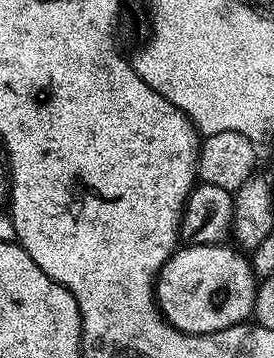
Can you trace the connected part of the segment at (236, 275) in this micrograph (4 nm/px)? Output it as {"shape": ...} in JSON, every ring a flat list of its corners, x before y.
{"shape":[[229,245,180,246,165,261,155,280,155,301,160,314,178,331,186,335,208,335,246,323,255,309,257,276,251,270,250,258,242,250]]}

